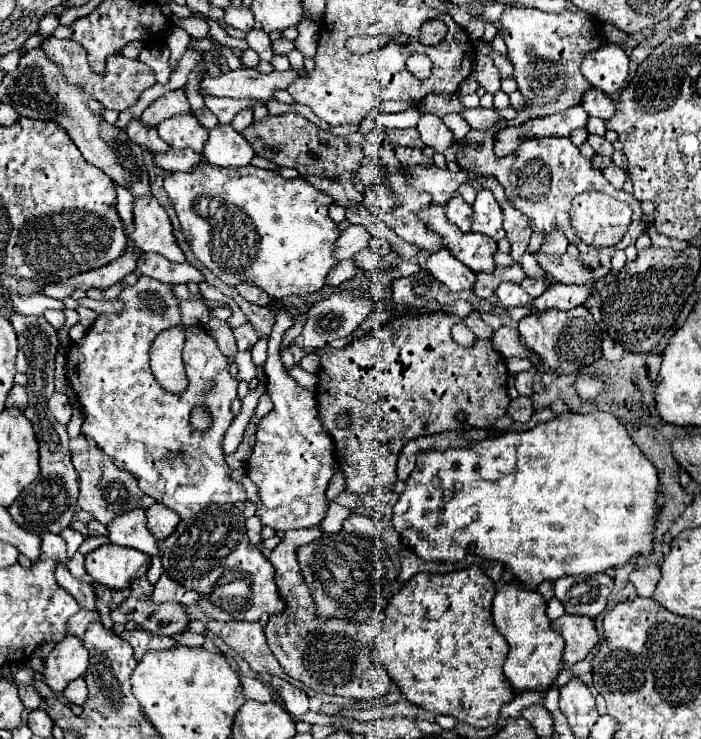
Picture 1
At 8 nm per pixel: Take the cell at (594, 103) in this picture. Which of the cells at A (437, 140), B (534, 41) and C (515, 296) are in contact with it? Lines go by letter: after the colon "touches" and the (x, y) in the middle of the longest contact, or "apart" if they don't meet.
A: apart
B: touches (584, 93)
C: apart

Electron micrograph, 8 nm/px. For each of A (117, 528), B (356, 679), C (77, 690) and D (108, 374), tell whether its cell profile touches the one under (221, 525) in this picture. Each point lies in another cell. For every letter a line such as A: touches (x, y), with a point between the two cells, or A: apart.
A: touches (158, 548)
B: touches (277, 588)
C: apart
D: touches (206, 507)

